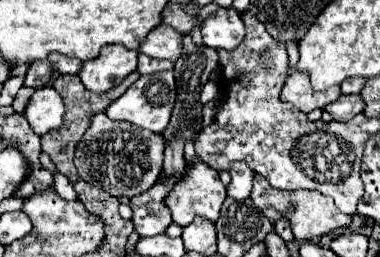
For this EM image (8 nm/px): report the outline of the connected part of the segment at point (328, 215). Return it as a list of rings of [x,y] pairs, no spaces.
[[[259,174],[253,176],[251,200],[271,222],[275,222],[275,220],[279,220],[283,216],[289,218],[291,220],[291,228],[293,228],[293,235],[297,240],[321,238],[321,236],[329,234],[329,232],[333,232],[337,228],[347,228],[353,222],[353,218],[349,214],[337,210],[337,206],[333,204],[333,200],[329,196],[323,196],[317,190],[293,190],[293,192],[277,190]]]

